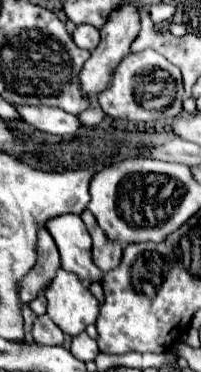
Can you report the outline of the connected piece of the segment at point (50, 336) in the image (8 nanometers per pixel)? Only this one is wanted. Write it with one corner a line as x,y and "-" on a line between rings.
43,315
35,321
33,337
39,345
63,345
63,341
65,341
65,335
61,333
61,329
57,329
57,325
53,321
49,321
47,315

